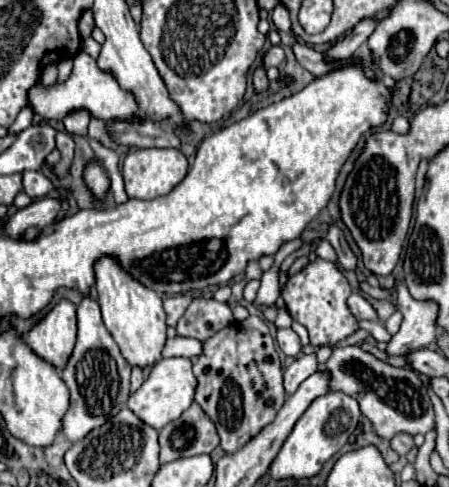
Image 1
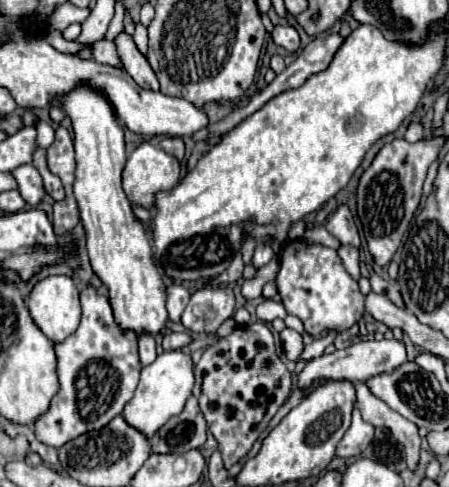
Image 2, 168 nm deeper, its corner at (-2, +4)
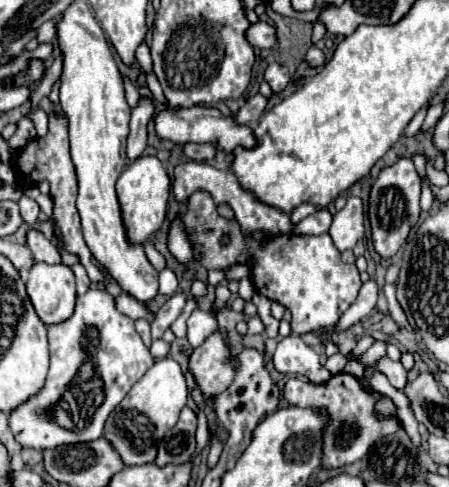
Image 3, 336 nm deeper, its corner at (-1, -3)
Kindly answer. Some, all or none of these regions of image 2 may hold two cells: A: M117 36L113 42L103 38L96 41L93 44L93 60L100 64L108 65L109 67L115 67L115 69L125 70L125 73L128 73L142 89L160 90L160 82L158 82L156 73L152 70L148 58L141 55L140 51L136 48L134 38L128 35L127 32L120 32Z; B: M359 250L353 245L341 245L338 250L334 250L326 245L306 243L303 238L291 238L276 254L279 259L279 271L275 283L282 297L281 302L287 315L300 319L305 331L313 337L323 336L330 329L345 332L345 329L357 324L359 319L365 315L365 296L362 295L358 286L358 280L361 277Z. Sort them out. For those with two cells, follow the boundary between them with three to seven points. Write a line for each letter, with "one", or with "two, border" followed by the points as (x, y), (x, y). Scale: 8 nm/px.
A: two, border (113, 41), (118, 55), (123, 69)
B: two, border (337, 250), (343, 266), (357, 280)

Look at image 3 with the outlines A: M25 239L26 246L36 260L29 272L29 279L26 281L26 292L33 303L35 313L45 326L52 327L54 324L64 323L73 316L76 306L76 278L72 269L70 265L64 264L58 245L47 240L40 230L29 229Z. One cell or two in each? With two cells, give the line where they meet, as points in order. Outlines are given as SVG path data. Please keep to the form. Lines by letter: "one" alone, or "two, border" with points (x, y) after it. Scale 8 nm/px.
A: two, border (36, 262), (42, 261), (49, 264), (63, 263)

